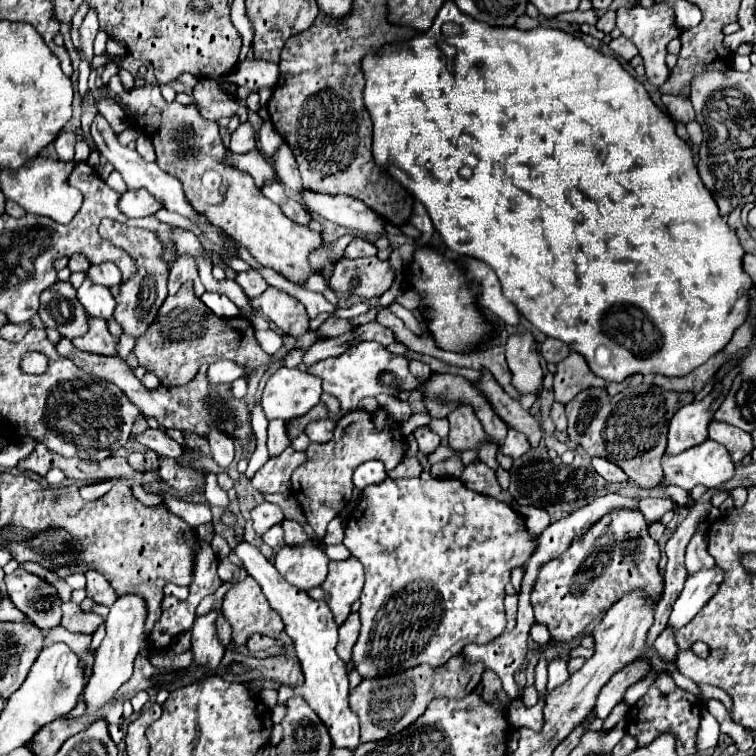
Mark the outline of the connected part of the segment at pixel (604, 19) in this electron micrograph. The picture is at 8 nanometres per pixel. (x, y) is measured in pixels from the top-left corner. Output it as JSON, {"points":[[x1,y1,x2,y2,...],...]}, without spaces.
{"points":[[605,11,599,15,597,23,595,23,597,29,601,29,603,33,611,33,615,29,615,11]]}

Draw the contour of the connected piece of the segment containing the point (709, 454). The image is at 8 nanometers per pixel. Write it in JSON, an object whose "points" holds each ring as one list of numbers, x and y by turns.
{"points":[[711,439,683,451,677,457,663,457,661,463,665,483,683,487,685,491,691,491,695,485,715,489,729,481,729,477,733,477,733,469,737,467,727,449]]}

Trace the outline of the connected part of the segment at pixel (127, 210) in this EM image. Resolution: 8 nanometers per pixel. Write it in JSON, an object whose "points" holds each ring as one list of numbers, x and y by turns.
{"points":[[145,189,125,191,117,207,121,207,121,213,125,213,127,217,147,217,147,215,153,215,157,209,161,209,155,197]]}

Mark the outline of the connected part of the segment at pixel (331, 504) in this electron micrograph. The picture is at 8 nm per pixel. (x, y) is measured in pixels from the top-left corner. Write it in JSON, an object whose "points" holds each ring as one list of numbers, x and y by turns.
{"points":[[353,411,343,415,337,421,335,427,335,437,327,443,311,443,307,449,307,461,303,465,299,465,293,475,291,475,291,487,293,487,293,495,299,503,299,507,303,509,305,521,313,527,317,539,321,541,325,537,327,525,333,517,339,515,339,511,343,509,343,505,351,499,351,491,353,491,353,471,369,461,369,459,379,459,385,463,385,469,391,471,395,469,401,459,403,459,403,433,397,425,397,421,389,415,389,429,379,433,373,425,373,419,367,411]]}

